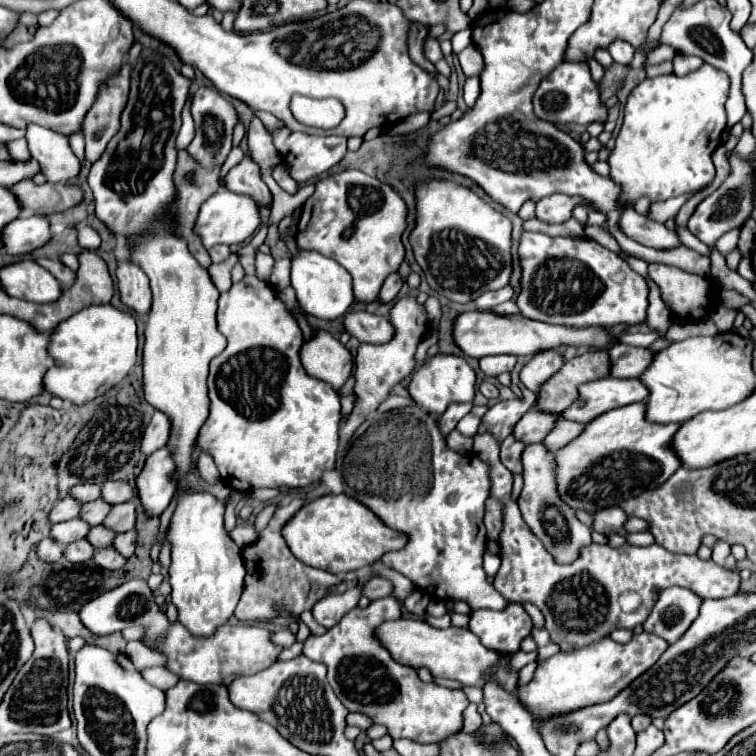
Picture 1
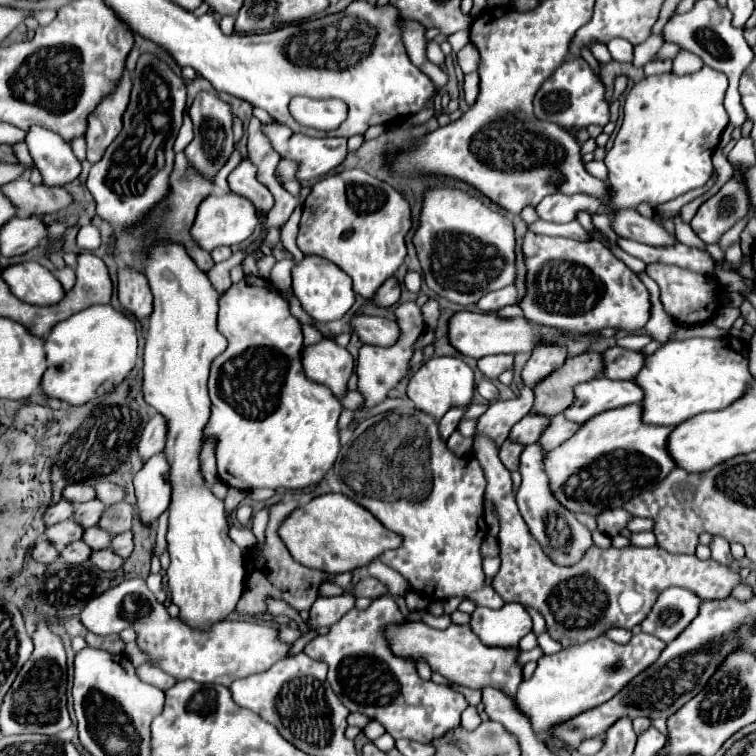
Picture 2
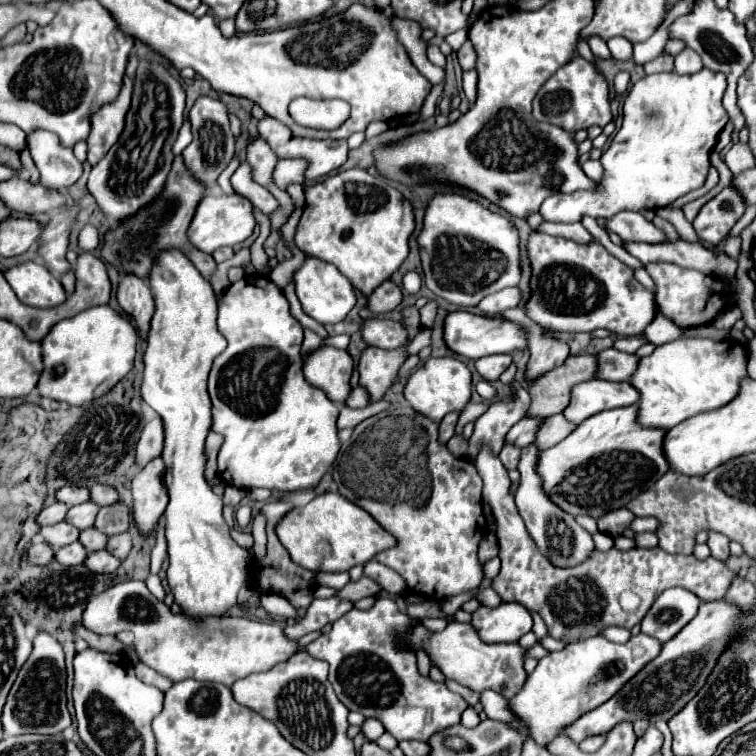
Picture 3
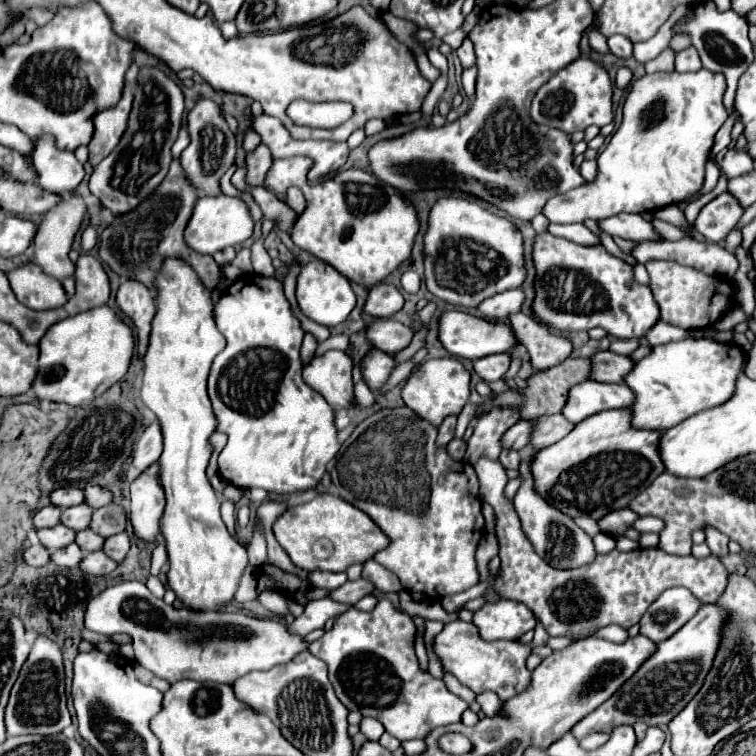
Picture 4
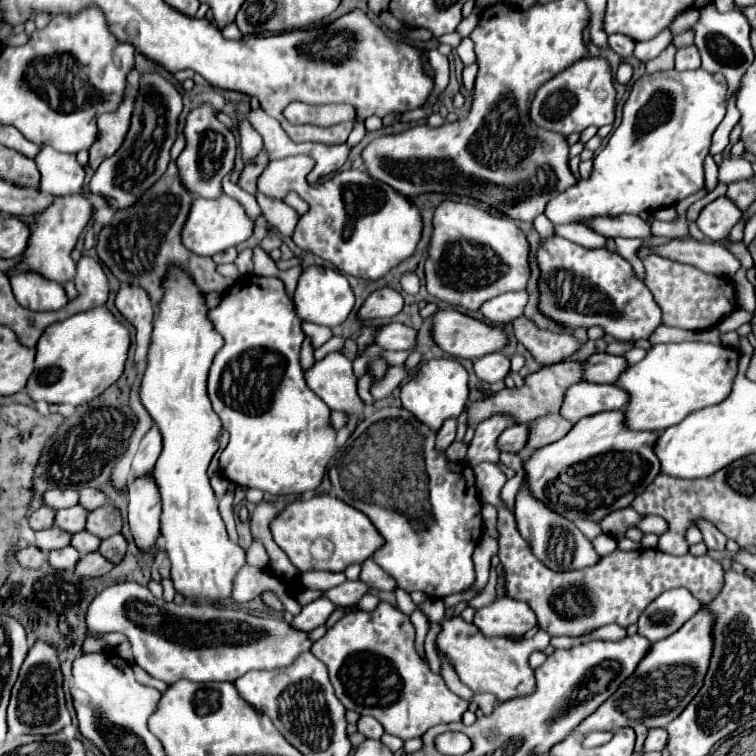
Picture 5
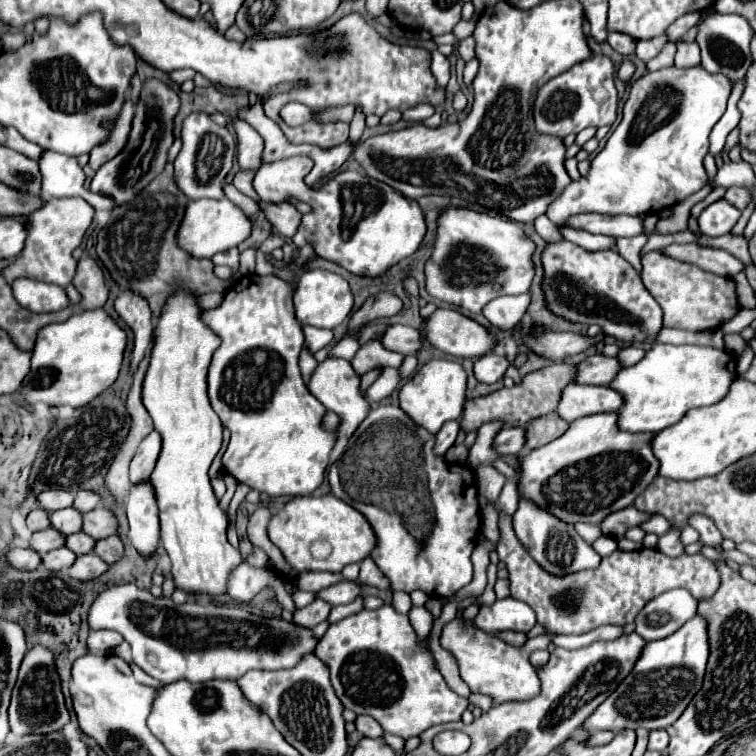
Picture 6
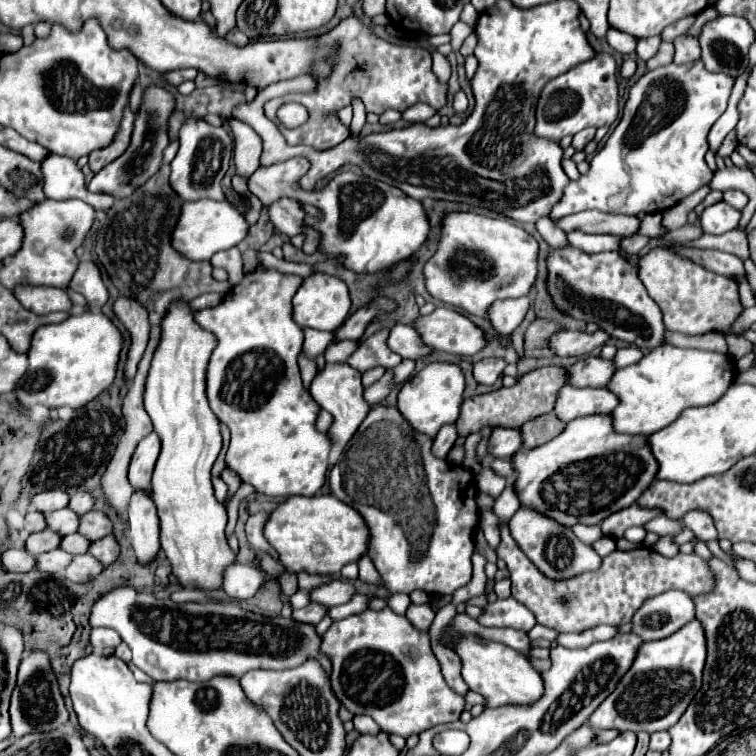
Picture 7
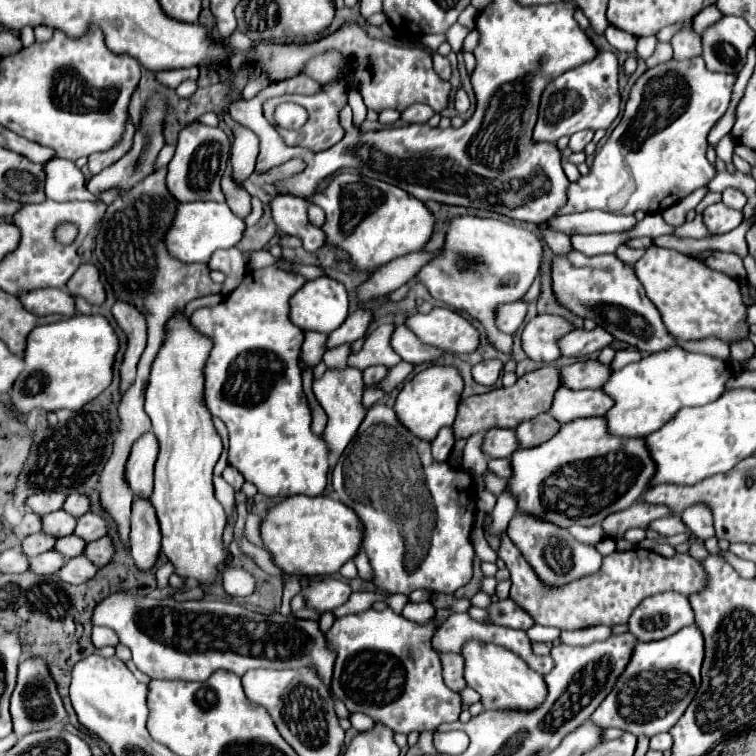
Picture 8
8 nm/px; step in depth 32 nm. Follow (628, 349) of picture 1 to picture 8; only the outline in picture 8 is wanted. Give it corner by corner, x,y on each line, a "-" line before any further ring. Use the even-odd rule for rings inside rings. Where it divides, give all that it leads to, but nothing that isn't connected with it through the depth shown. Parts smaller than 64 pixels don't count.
596,360
576,362
572,366
560,368
560,378
564,388
584,390
584,388
600,388
610,376
610,366
604,366

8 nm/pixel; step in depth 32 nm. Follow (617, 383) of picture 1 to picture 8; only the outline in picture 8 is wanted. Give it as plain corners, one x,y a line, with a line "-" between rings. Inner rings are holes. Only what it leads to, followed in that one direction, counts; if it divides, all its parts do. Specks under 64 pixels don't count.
558,388
548,414
560,424
576,420
602,416
612,406
612,398
604,396
600,390
568,390

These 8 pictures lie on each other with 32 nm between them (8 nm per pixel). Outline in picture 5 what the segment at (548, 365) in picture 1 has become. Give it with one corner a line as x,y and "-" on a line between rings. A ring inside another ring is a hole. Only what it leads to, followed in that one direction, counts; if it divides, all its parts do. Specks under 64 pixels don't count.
520,316
520,320
514,322
514,332
518,342
524,344
530,350
530,354
544,366
566,360
584,346
576,336
542,330
526,316

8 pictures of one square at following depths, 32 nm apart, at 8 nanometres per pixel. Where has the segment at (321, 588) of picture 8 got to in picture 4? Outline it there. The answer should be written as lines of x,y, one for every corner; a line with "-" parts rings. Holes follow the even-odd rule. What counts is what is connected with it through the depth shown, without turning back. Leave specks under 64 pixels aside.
360,578
360,580
356,580
356,582
350,582
350,580
348,580
348,582
342,584
340,588
332,590
332,592
330,592
330,598
332,598
334,602
354,606
360,598
364,598
366,594
372,594
372,592
374,592
374,586
372,586
368,580

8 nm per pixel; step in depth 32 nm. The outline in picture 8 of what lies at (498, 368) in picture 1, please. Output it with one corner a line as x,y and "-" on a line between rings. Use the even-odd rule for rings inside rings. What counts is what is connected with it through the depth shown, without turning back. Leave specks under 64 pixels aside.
484,360
484,362
480,362
480,364
476,364
474,368
472,368
472,376
474,376
474,380
478,382
478,384
482,384
482,386
492,386
496,380
498,380
498,376
500,376
500,372
502,372
502,362
500,360

